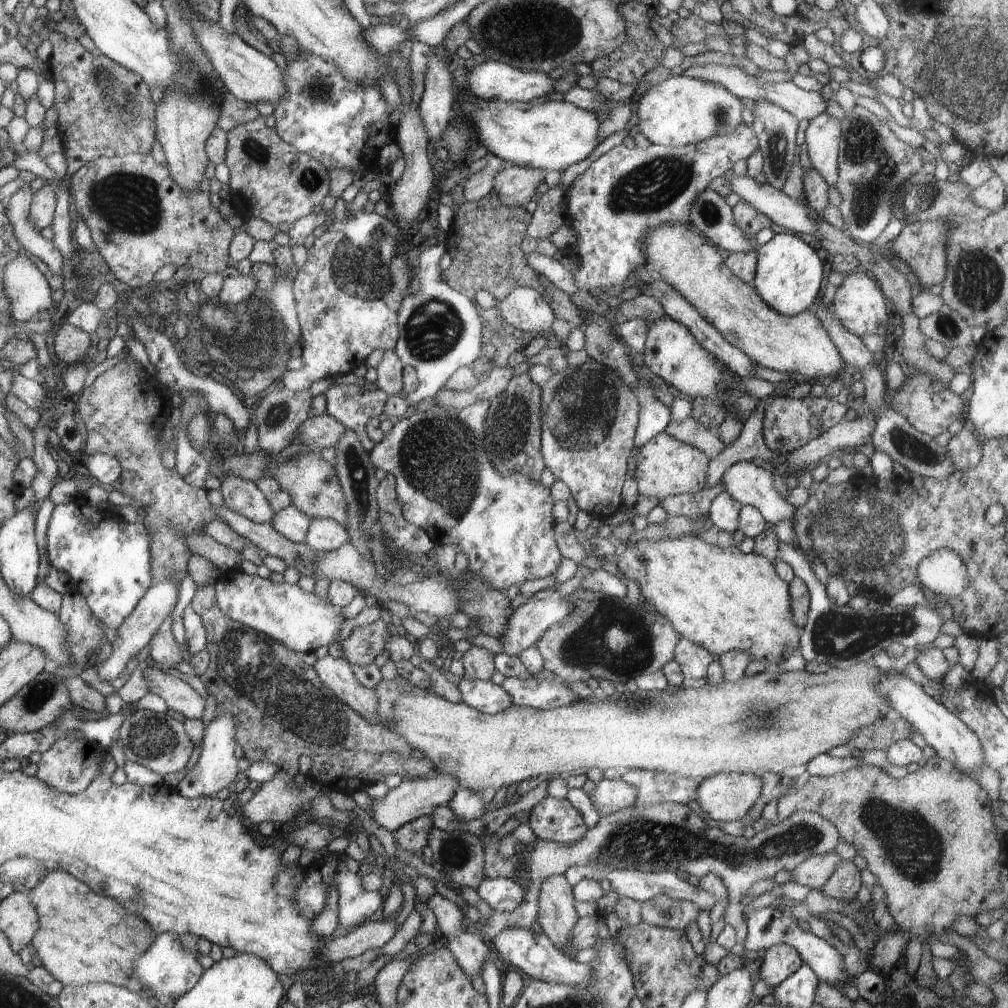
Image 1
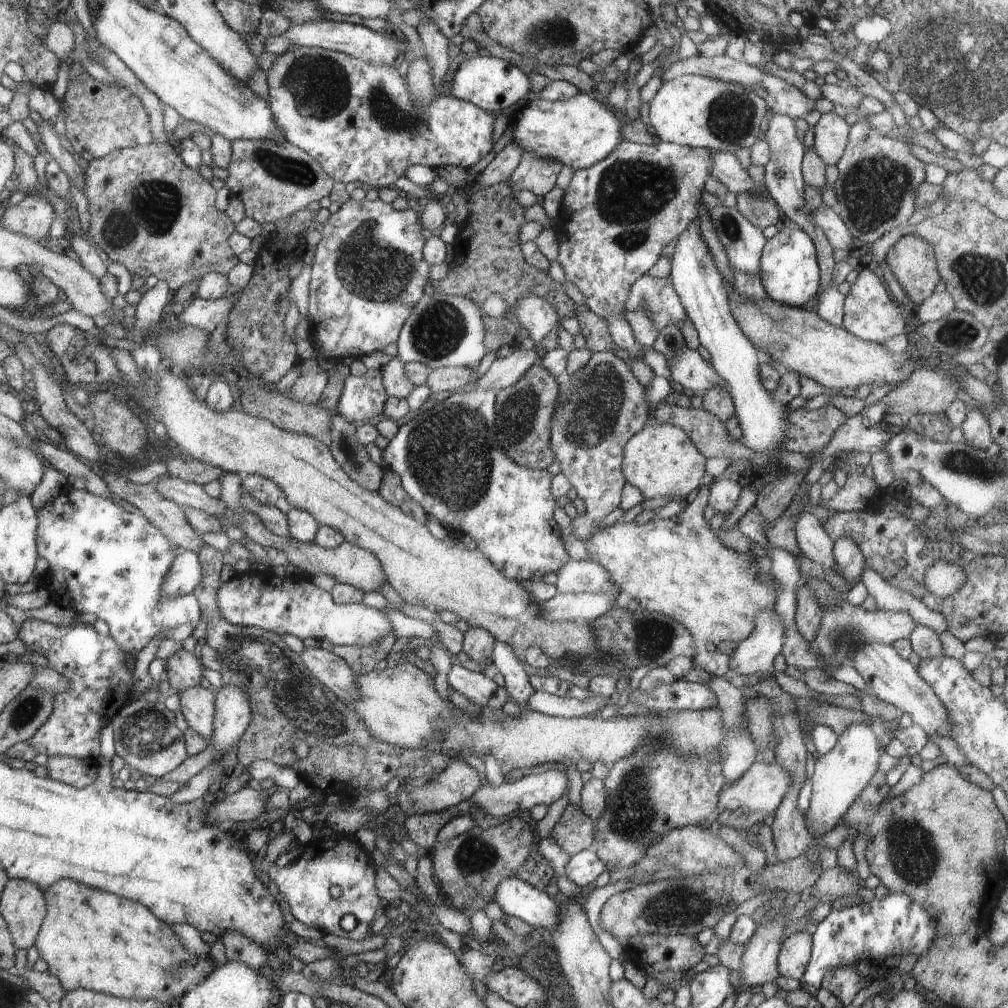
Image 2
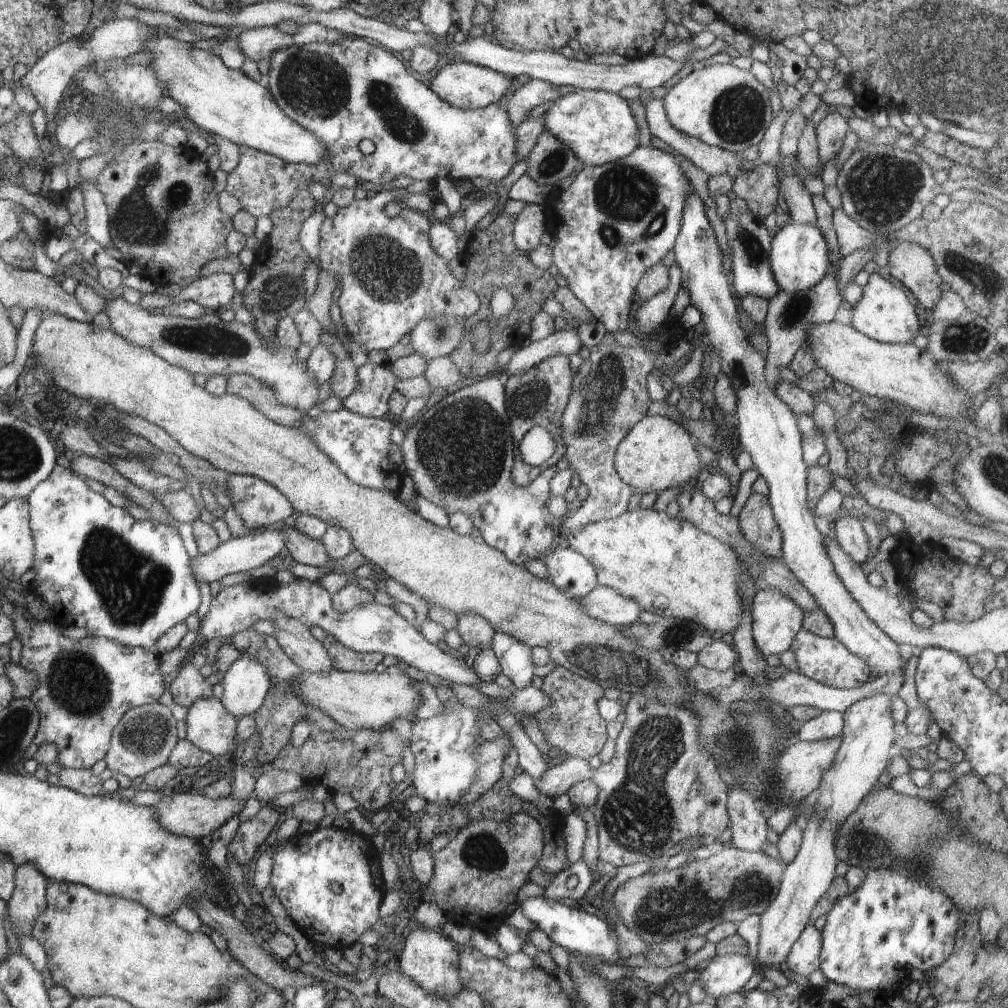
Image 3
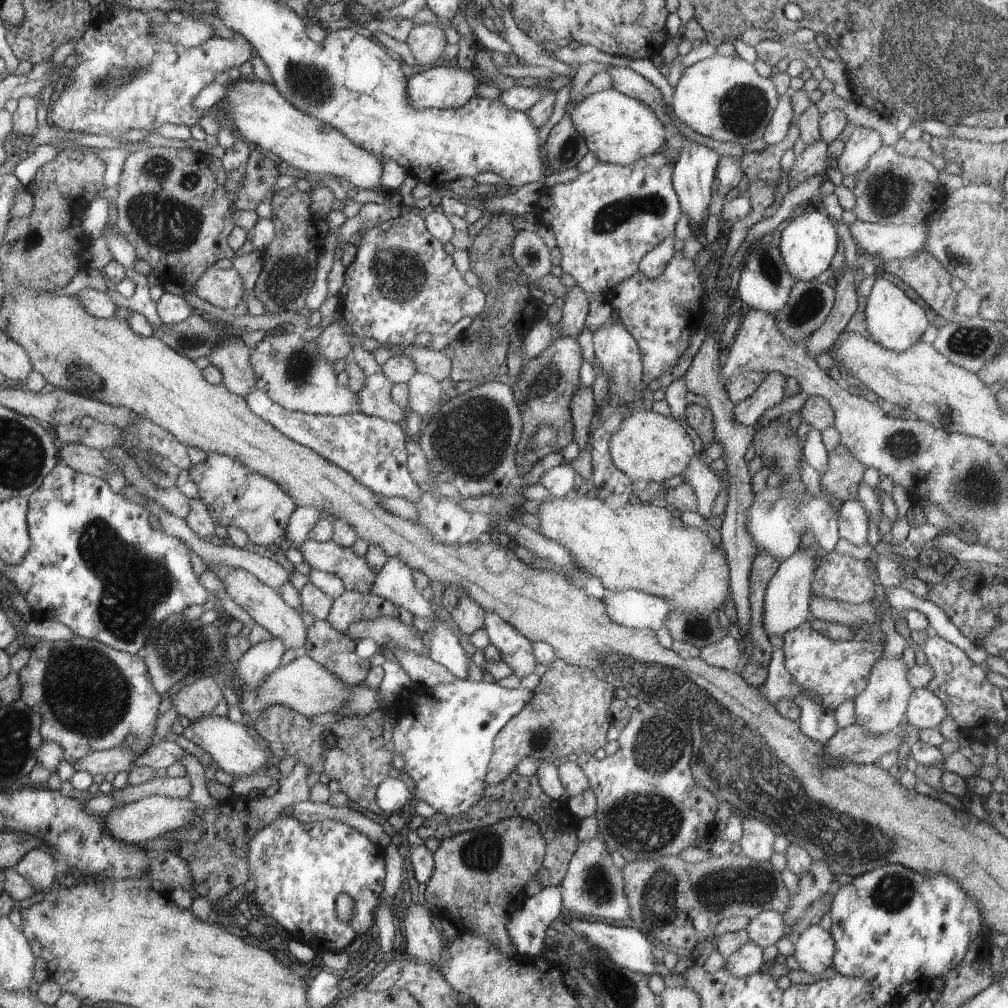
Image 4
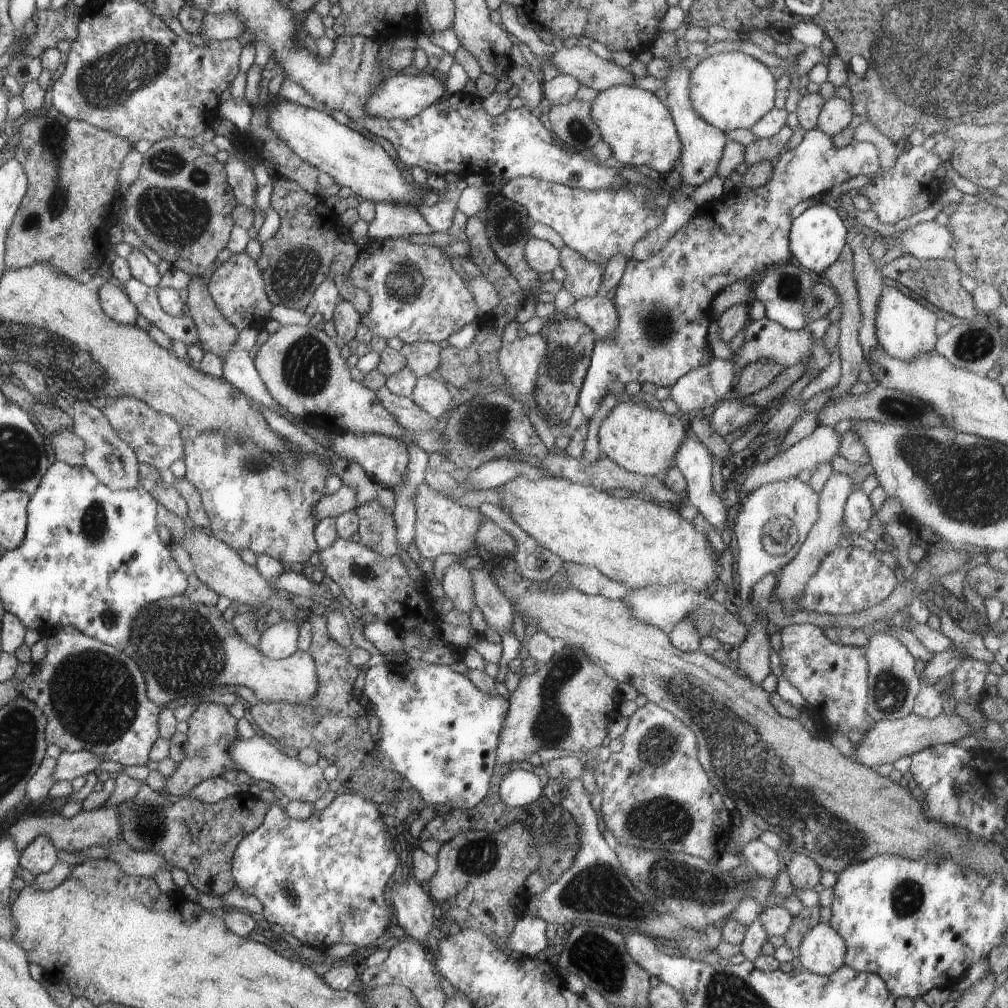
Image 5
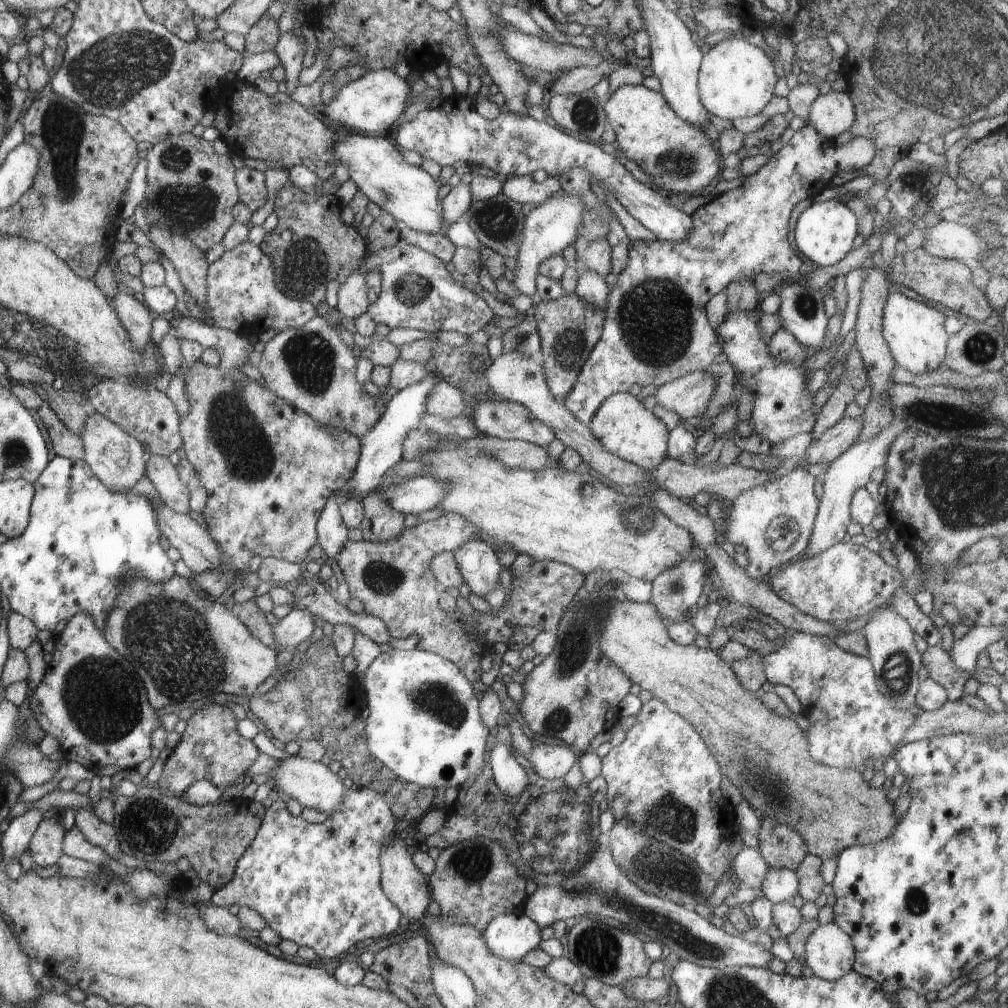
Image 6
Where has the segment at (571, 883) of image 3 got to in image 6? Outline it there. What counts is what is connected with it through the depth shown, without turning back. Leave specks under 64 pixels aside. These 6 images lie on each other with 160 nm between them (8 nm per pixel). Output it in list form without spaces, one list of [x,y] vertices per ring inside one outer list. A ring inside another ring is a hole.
[[[502,914],[486,926],[482,938],[488,952],[504,960],[521,960],[543,940],[541,929],[522,914]]]

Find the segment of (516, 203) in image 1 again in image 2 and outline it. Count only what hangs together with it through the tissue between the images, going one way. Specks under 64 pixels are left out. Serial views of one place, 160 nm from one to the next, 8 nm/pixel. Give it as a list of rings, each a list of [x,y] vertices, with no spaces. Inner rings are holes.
[[[532,152],[524,153],[507,182],[513,192],[530,190],[536,196],[544,196],[554,188],[562,167],[558,161],[540,159]]]

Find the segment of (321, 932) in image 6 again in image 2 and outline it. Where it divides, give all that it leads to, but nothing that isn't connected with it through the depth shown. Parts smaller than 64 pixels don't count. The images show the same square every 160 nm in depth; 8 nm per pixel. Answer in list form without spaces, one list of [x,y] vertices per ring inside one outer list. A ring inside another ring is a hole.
[[[335,832],[327,839],[314,839],[304,846],[304,852],[289,865],[272,864],[268,868],[270,880],[274,880],[278,890],[285,896],[285,904],[296,920],[308,926],[322,926],[330,934],[364,940],[370,928],[370,922],[376,916],[380,900],[376,902],[376,886],[374,886],[374,866],[370,864],[370,856],[358,844],[354,836]],[[338,886],[342,894],[332,898],[330,888]],[[346,914],[352,914],[357,920],[353,931],[347,932],[340,927],[340,920]]]

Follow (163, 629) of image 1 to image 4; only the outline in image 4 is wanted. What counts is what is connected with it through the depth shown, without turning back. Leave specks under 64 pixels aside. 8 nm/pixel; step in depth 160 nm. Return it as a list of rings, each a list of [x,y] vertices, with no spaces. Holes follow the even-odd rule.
[[[204,674],[198,677],[194,682],[184,685],[184,687],[172,696],[172,704],[174,705],[174,710],[178,715],[186,716],[189,718],[190,722],[197,721],[199,718],[208,715],[220,715],[223,717],[228,717],[228,704],[220,692],[220,687],[216,684],[213,676],[210,674]]]

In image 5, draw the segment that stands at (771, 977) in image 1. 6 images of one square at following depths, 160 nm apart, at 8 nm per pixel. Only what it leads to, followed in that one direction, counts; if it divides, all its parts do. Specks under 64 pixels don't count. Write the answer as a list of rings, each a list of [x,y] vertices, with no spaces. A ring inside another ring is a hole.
[[[818,923],[801,940],[796,952],[802,971],[828,976],[844,965],[846,943],[830,923]]]

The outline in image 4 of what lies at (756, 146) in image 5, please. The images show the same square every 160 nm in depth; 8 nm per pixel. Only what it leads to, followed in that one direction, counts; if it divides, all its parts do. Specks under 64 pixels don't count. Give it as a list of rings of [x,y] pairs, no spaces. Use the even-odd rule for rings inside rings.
[[[791,123],[787,135],[775,145],[768,145],[760,152],[745,153],[741,159],[741,169],[749,180],[759,179],[769,183],[773,188],[780,187],[783,174],[780,160],[782,155],[796,144],[799,137],[799,128]]]

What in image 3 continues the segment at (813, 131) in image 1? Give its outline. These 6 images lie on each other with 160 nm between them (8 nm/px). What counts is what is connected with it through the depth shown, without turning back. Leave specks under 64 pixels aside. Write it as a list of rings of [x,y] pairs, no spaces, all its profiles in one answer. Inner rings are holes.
[[[834,112],[828,113],[816,126],[817,145],[823,168],[828,160],[838,156],[843,139],[849,130],[851,129],[848,120]]]

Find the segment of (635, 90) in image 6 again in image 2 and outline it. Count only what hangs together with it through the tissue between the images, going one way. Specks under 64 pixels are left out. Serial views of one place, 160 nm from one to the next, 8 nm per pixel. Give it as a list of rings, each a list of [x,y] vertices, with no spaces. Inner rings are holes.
[[[586,93],[561,101],[528,99],[510,111],[508,126],[512,128],[513,142],[520,145],[524,153],[532,152],[540,159],[558,161],[575,171],[604,159],[624,140],[621,122],[606,100],[594,100]]]

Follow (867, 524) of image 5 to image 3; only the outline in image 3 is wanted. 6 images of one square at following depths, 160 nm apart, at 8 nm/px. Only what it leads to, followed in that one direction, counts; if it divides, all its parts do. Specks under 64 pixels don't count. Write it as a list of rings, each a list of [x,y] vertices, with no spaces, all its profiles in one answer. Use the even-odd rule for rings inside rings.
[[[844,516],[832,521],[834,537],[840,548],[859,565],[864,563],[870,553],[868,538],[862,529],[861,519]]]

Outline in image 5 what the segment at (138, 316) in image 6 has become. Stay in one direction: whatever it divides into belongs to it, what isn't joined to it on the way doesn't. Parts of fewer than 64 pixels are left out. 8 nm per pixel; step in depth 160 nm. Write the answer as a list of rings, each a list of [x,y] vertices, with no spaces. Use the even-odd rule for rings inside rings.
[[[105,283],[100,288],[99,294],[100,302],[103,303],[103,310],[108,314],[108,318],[123,325],[136,325],[136,318],[140,316],[140,312],[124,290],[120,290],[114,284]]]

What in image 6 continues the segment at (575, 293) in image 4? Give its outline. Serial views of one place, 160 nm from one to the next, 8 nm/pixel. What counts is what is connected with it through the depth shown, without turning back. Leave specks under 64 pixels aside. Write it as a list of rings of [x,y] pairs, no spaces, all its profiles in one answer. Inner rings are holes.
[[[608,236],[598,238],[594,242],[580,238],[576,240],[574,248],[576,249],[576,262],[573,266],[578,272],[582,270],[594,270],[598,274],[606,277],[611,273],[612,261],[611,254],[612,248],[610,246]]]

